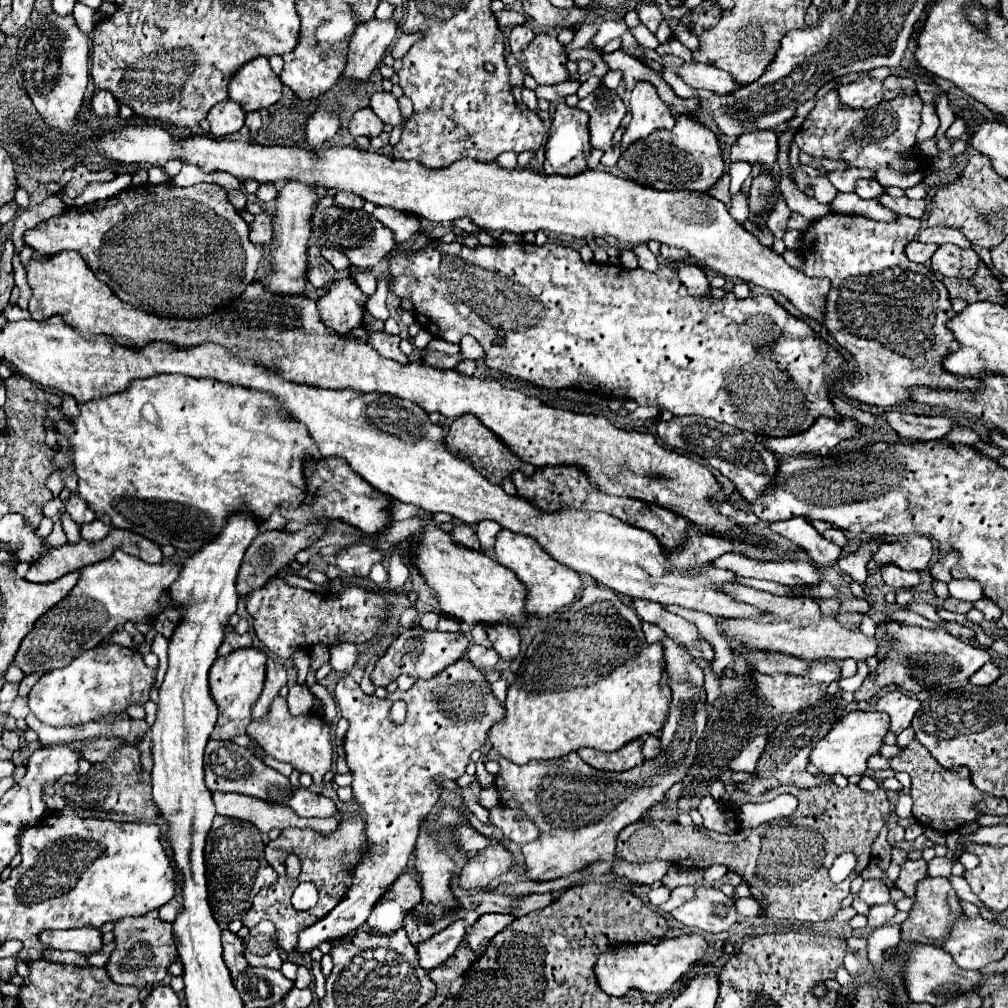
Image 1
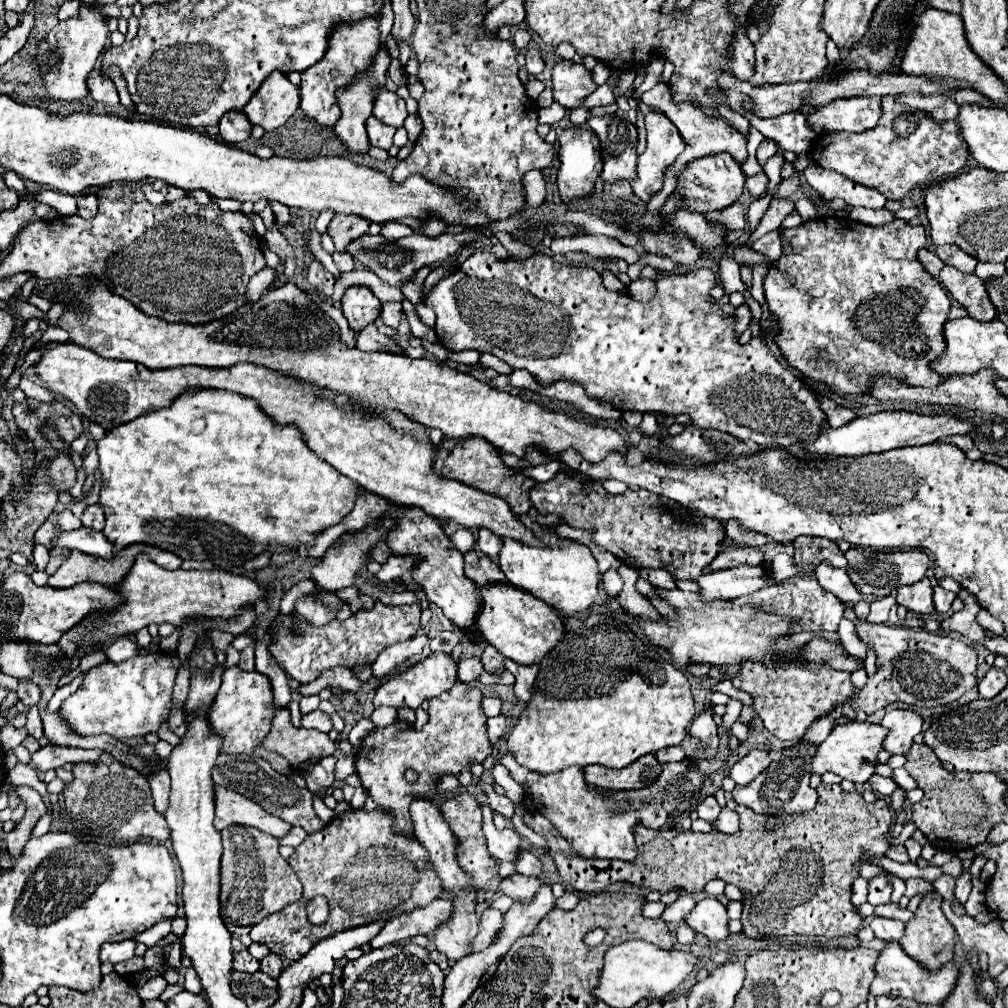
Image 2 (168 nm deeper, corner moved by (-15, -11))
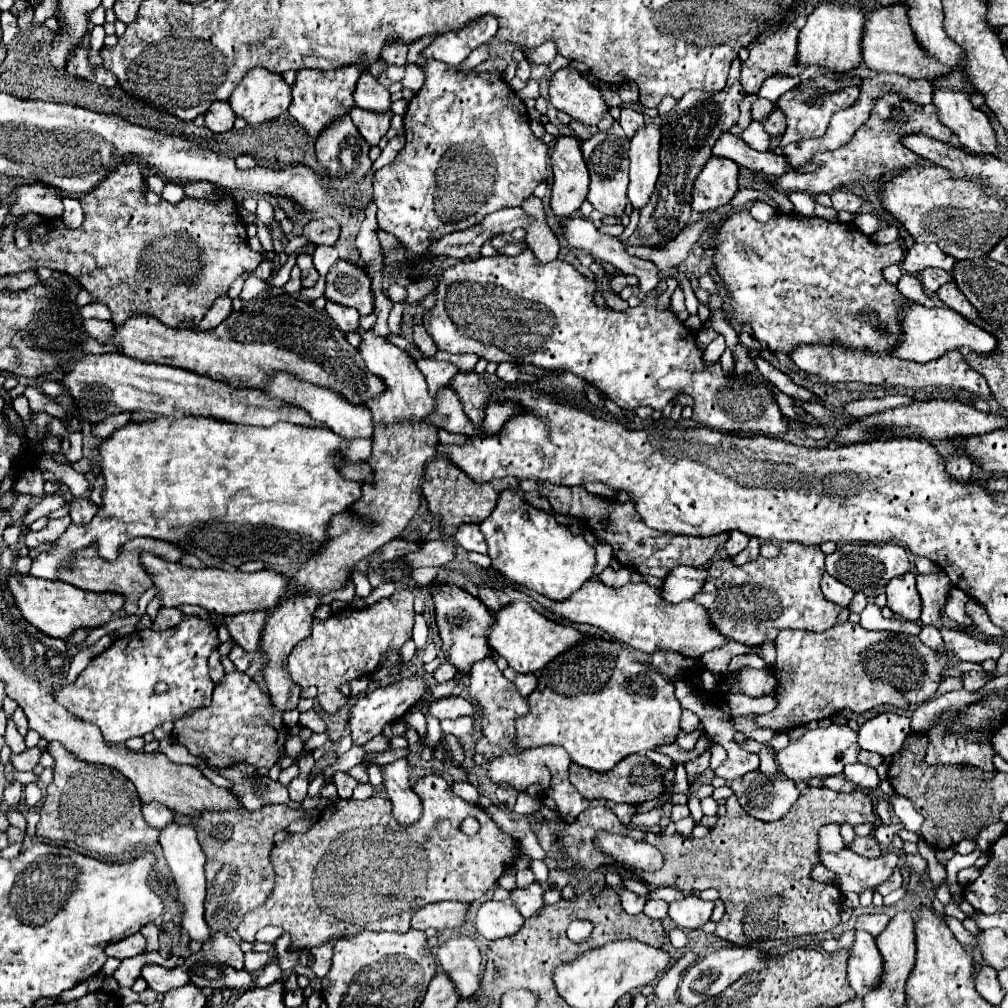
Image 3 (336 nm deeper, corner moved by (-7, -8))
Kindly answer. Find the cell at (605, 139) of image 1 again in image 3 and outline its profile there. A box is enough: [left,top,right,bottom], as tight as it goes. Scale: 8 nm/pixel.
[582,125,628,217]

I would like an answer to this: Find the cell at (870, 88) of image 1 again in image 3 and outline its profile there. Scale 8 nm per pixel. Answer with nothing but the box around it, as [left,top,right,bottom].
[774,87,858,147]

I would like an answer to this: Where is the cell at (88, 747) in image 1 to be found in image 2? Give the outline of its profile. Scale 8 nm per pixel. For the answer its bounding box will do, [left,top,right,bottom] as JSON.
[32,746,102,770]

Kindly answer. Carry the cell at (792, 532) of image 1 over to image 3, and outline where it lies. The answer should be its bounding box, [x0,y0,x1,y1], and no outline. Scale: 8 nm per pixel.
[822,573,854,607]

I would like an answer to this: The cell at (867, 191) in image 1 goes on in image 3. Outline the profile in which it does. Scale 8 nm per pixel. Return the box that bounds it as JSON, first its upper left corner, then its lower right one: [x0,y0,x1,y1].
[832,191,864,213]

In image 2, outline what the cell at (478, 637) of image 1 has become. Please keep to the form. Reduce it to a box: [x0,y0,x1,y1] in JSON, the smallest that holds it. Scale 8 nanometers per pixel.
[482,644,504,672]

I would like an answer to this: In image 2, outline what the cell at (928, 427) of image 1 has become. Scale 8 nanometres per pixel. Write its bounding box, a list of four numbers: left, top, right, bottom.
[946,434,982,460]

